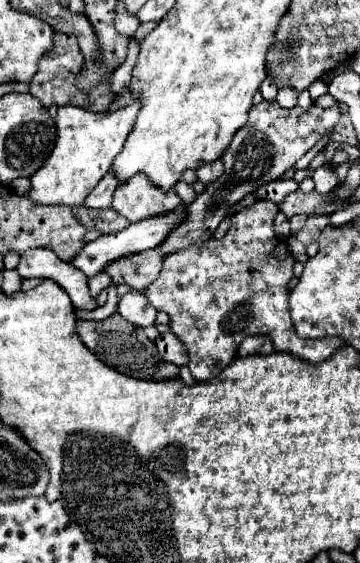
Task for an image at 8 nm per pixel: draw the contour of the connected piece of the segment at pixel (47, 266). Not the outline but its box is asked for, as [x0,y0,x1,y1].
[16,249,96,311]

